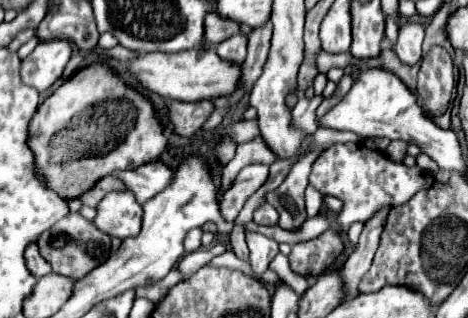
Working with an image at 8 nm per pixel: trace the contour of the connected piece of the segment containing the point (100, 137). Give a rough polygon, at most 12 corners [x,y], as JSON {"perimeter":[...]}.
{"perimeter":[[107,63],[79,69],[29,125],[37,171],[79,197],[169,143]]}

